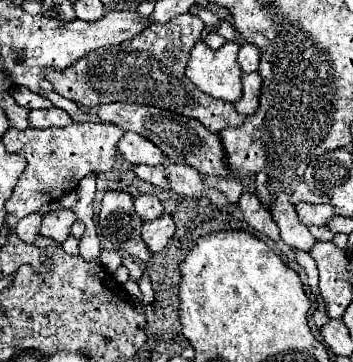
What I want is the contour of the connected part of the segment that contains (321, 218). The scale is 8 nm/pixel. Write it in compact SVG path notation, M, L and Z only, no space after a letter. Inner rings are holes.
M296 204L296 212L298 216L302 216L300 220L304 224L328 224L334 216L336 216L336 210L330 208L330 204L320 204L320 206L314 206L314 204Z

